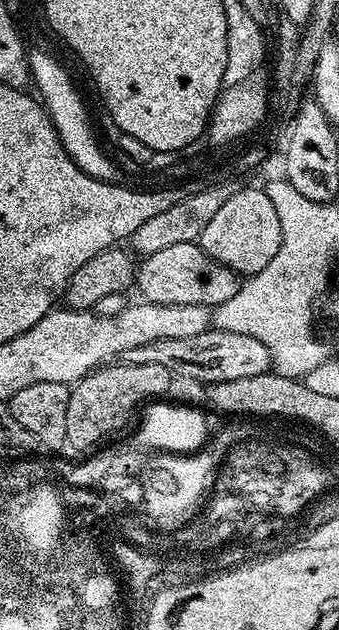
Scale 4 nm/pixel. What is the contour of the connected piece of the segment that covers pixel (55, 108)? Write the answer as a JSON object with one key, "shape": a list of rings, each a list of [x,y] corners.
{"shape":[[[32,48],[28,52],[28,72],[36,85],[40,102],[50,117],[58,139],[74,164],[87,176],[102,183],[122,182],[120,169],[103,153],[93,137],[87,109],[66,69],[49,53]]]}

